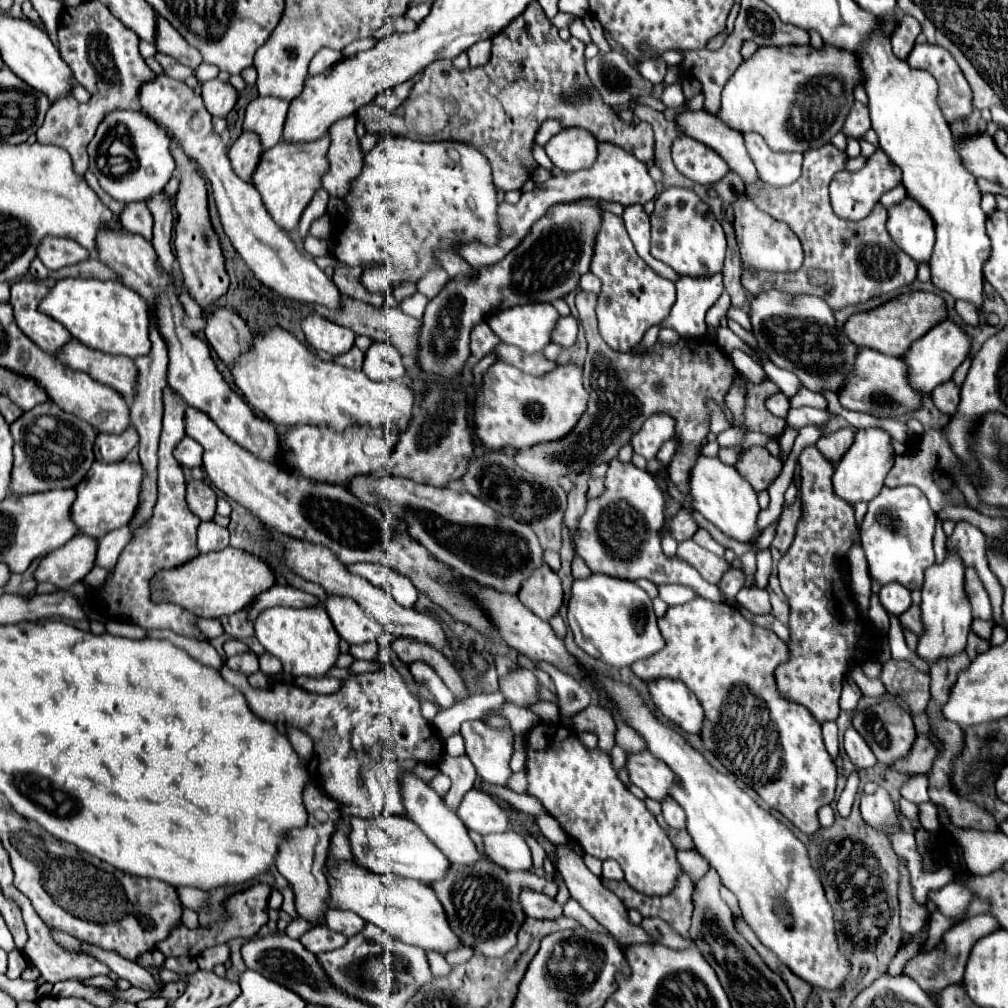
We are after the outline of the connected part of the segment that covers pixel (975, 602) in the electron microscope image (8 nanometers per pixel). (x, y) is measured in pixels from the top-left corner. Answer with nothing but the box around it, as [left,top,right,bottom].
[964,567,992,619]

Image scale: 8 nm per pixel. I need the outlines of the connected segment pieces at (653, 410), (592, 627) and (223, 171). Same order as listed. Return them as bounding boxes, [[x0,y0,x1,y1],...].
[[514,291,742,493],[568,573,664,667],[140,75,342,309]]

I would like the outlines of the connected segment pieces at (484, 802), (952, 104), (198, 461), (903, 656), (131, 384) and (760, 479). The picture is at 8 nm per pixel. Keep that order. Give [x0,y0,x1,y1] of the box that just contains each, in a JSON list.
[[456,789,508,835],[908,45,972,123],[174,437,202,467],[887,615,929,674],[56,339,138,399],[736,447,782,491]]

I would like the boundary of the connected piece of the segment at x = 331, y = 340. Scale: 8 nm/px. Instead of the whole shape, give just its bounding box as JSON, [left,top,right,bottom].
[300,313,356,355]

